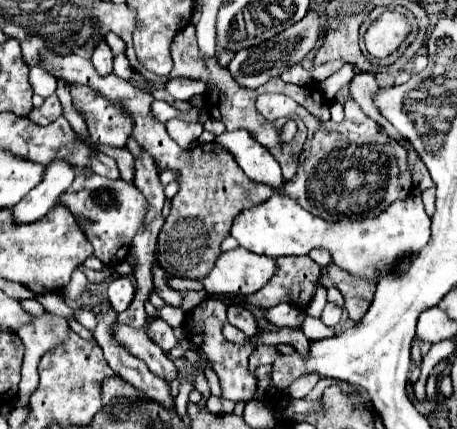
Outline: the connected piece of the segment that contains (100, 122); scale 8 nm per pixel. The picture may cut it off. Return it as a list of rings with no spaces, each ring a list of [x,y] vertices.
[[[72,85],[72,101],[84,113],[90,133],[90,149],[96,149],[98,145],[126,145],[132,121],[118,105],[108,103],[86,85]]]

